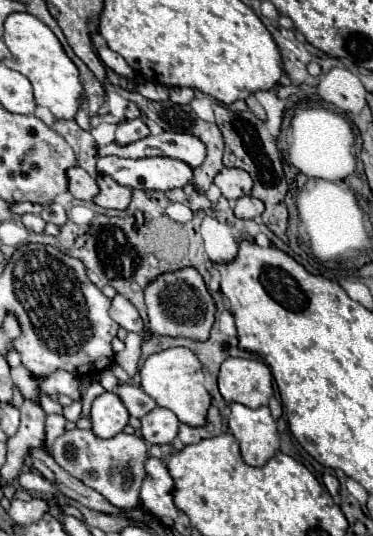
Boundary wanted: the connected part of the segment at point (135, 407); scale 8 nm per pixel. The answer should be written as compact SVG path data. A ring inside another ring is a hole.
M122 384L122 386L118 386L118 396L124 402L124 406L128 408L130 416L134 416L134 418L144 418L150 410L154 410L158 406L140 386Z

